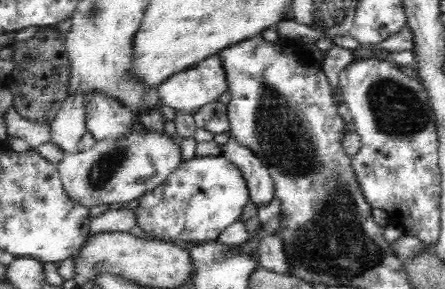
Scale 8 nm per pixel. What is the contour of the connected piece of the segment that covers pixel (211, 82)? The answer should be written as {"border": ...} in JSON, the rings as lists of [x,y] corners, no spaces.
{"border":[[[219,55],[208,56],[195,67],[171,75],[171,78],[161,83],[158,89],[160,106],[167,105],[167,107],[172,107],[176,113],[195,117],[203,105],[219,99],[225,91],[228,91],[226,75],[227,73],[223,70],[223,61],[219,60]]]}

